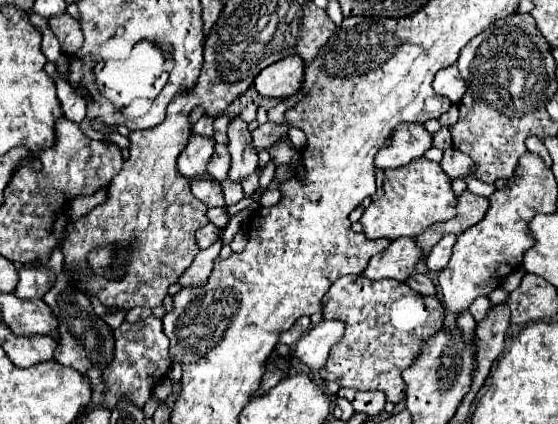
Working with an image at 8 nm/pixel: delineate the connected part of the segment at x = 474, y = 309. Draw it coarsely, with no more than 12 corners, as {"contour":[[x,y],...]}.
{"contour":[[487,296],[479,298],[469,306],[477,322],[487,318],[491,302]]}

